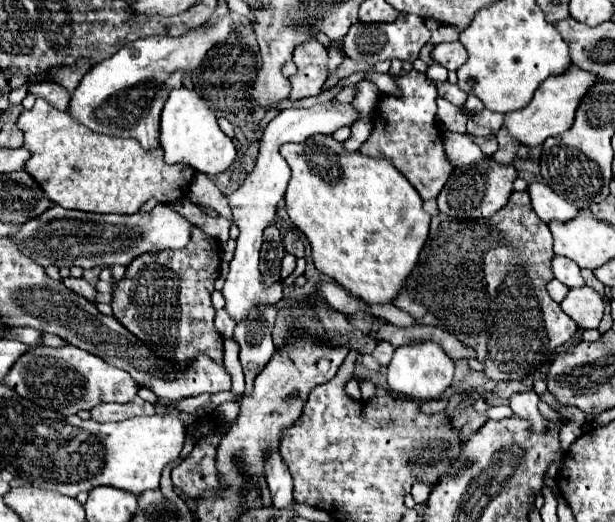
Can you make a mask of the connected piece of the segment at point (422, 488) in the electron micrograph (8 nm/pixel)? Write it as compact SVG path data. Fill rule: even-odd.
M415 483L415 485L413 485L413 491L411 491L411 497L413 497L415 503L423 505L423 503L427 501L429 493L431 493L431 487L429 487L429 485L425 485L425 483Z

